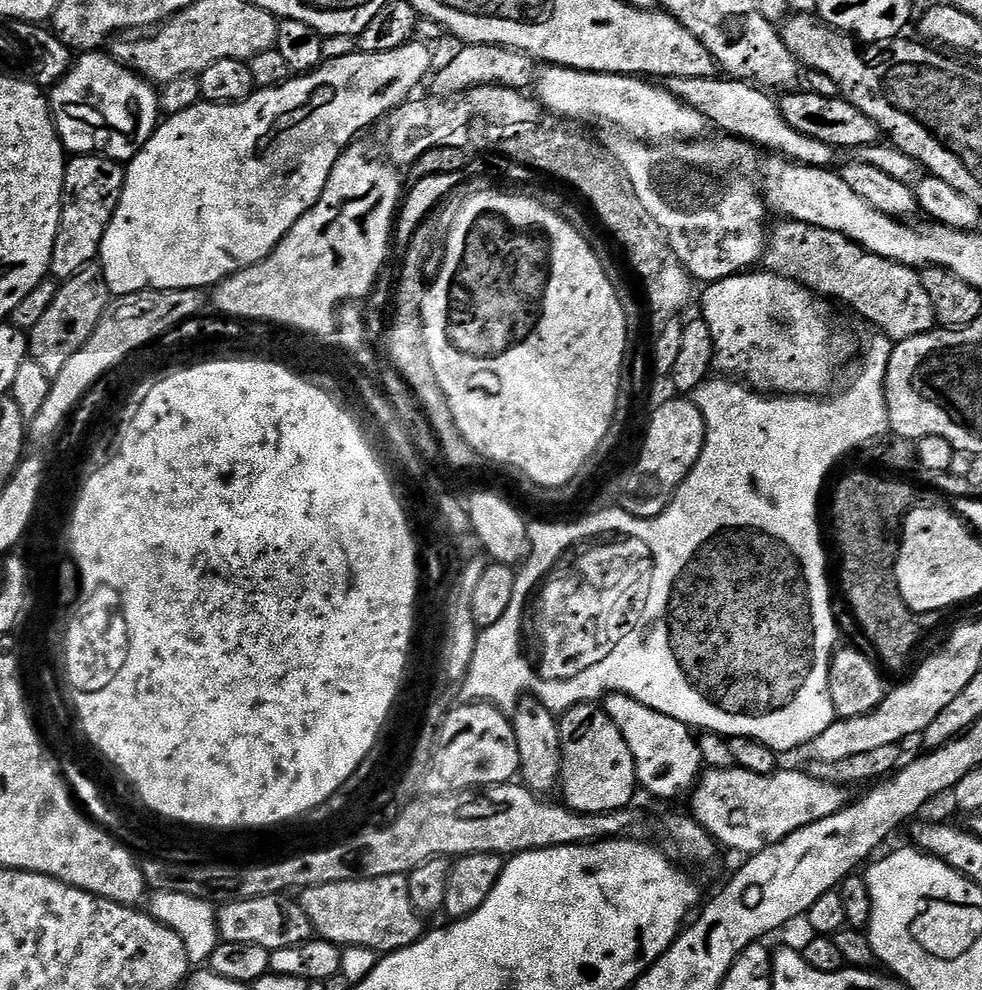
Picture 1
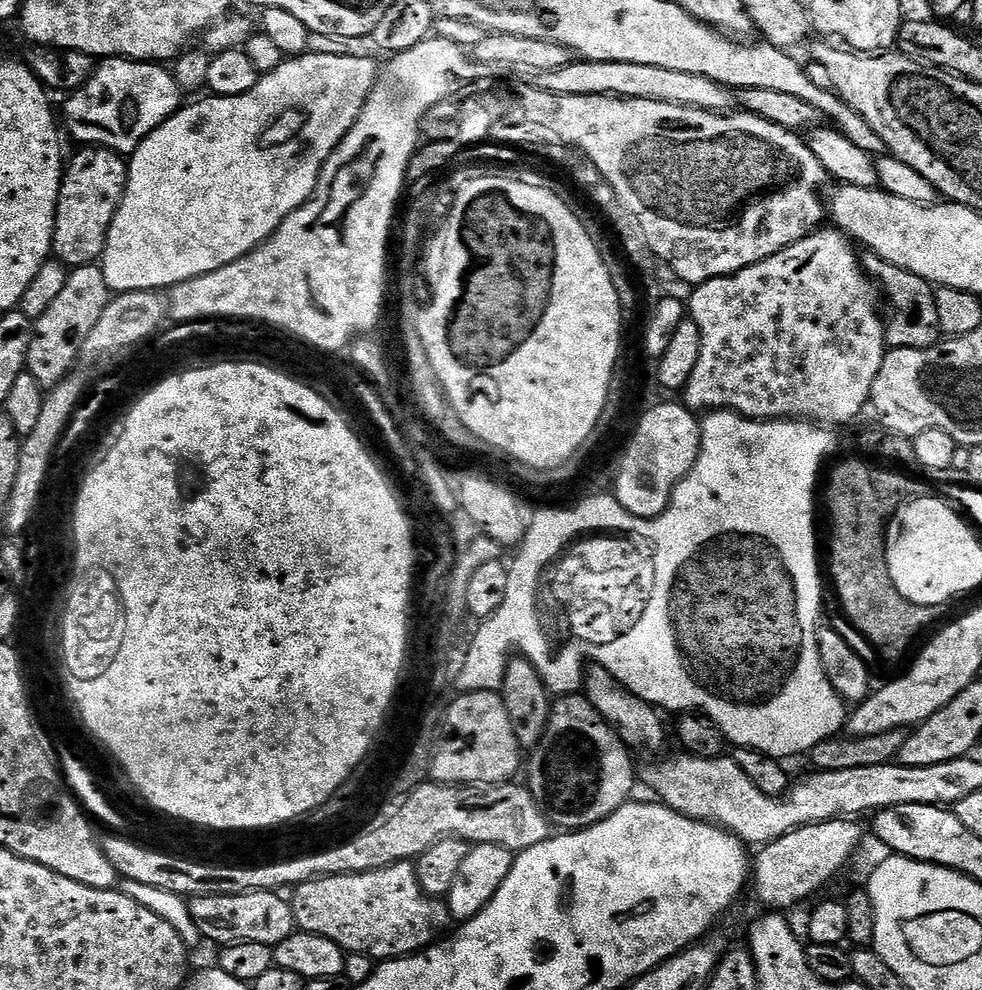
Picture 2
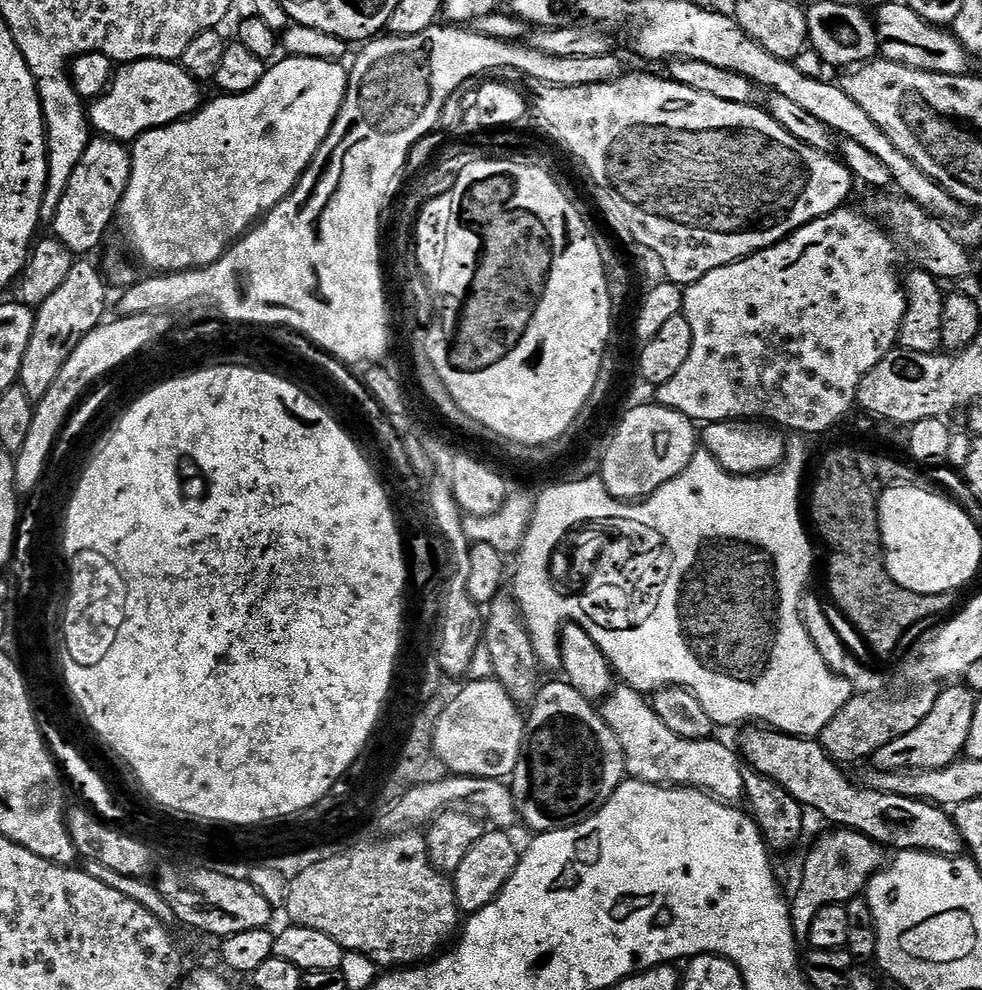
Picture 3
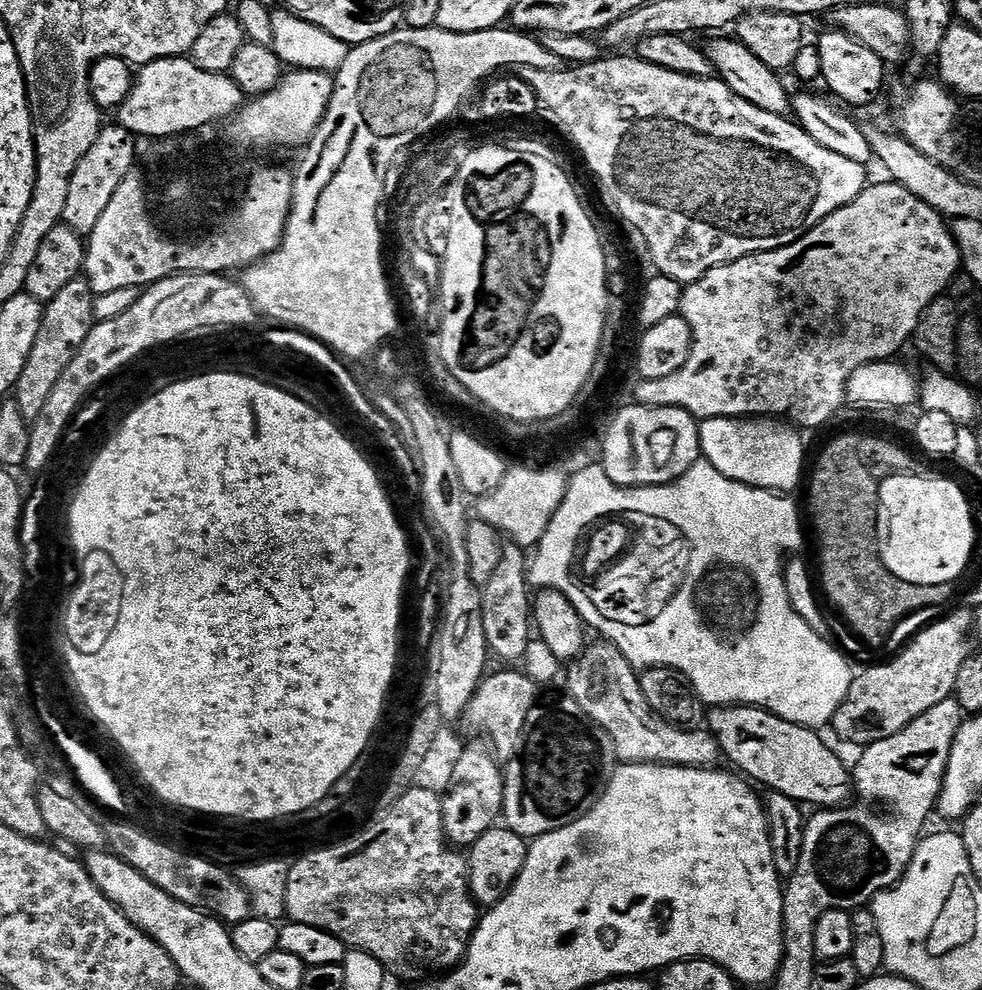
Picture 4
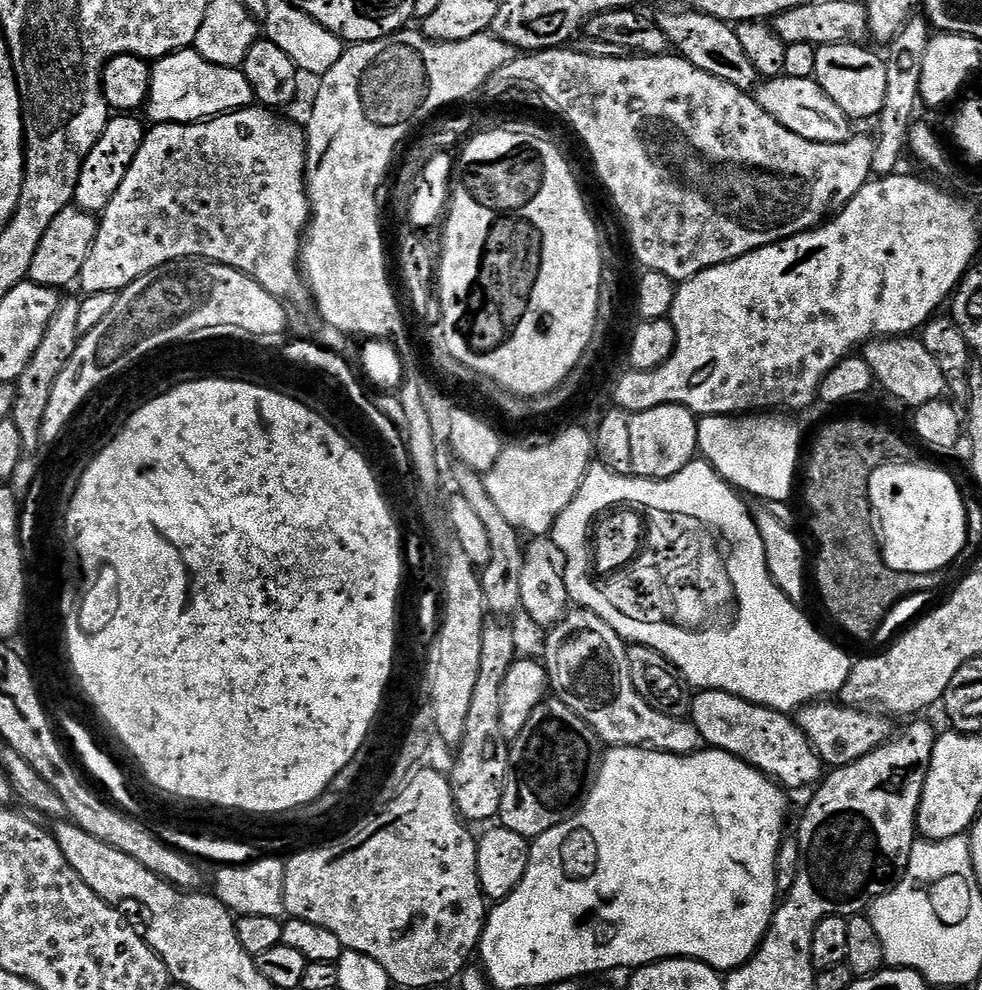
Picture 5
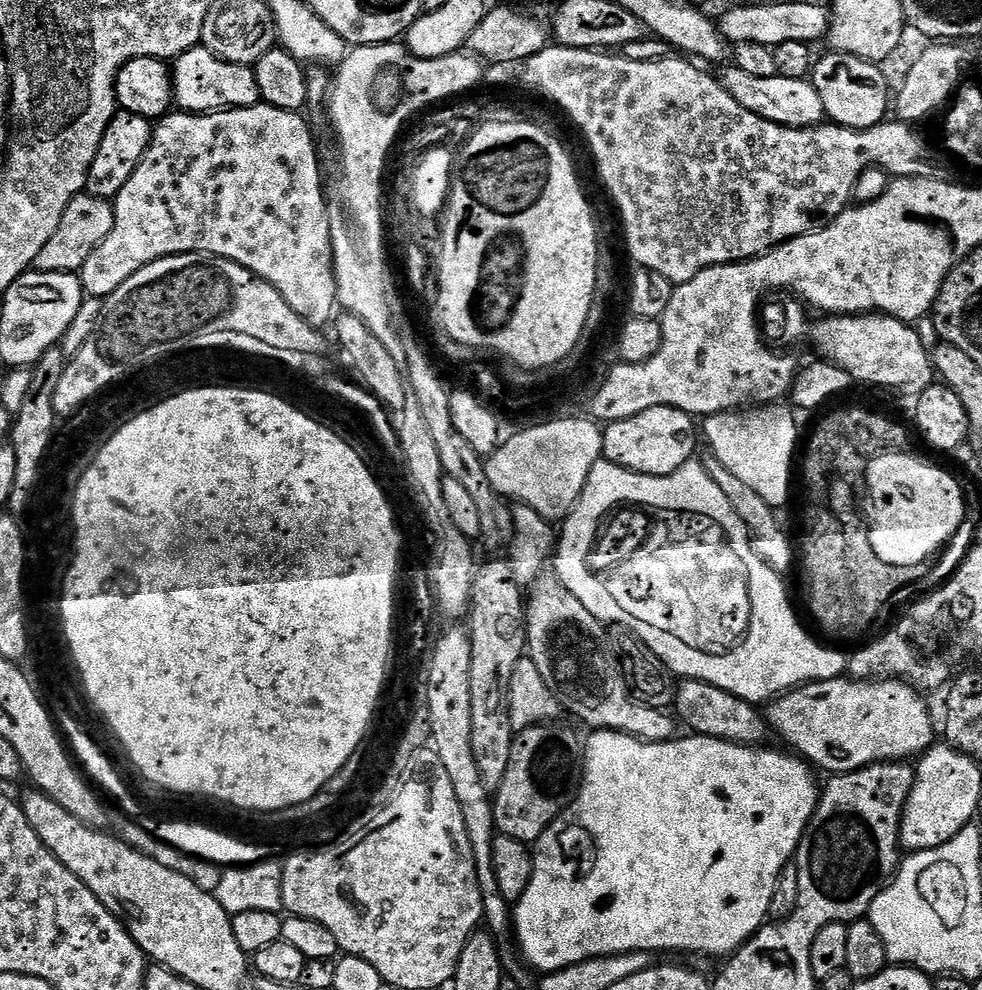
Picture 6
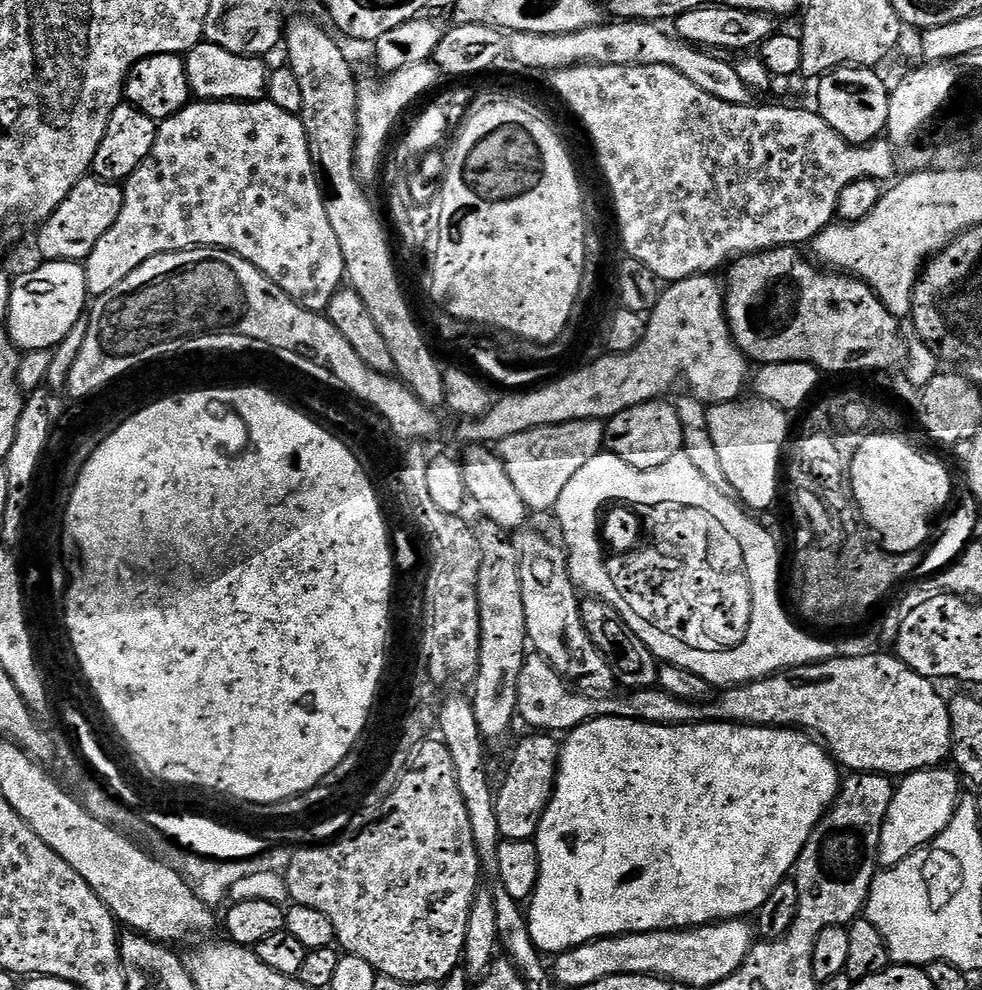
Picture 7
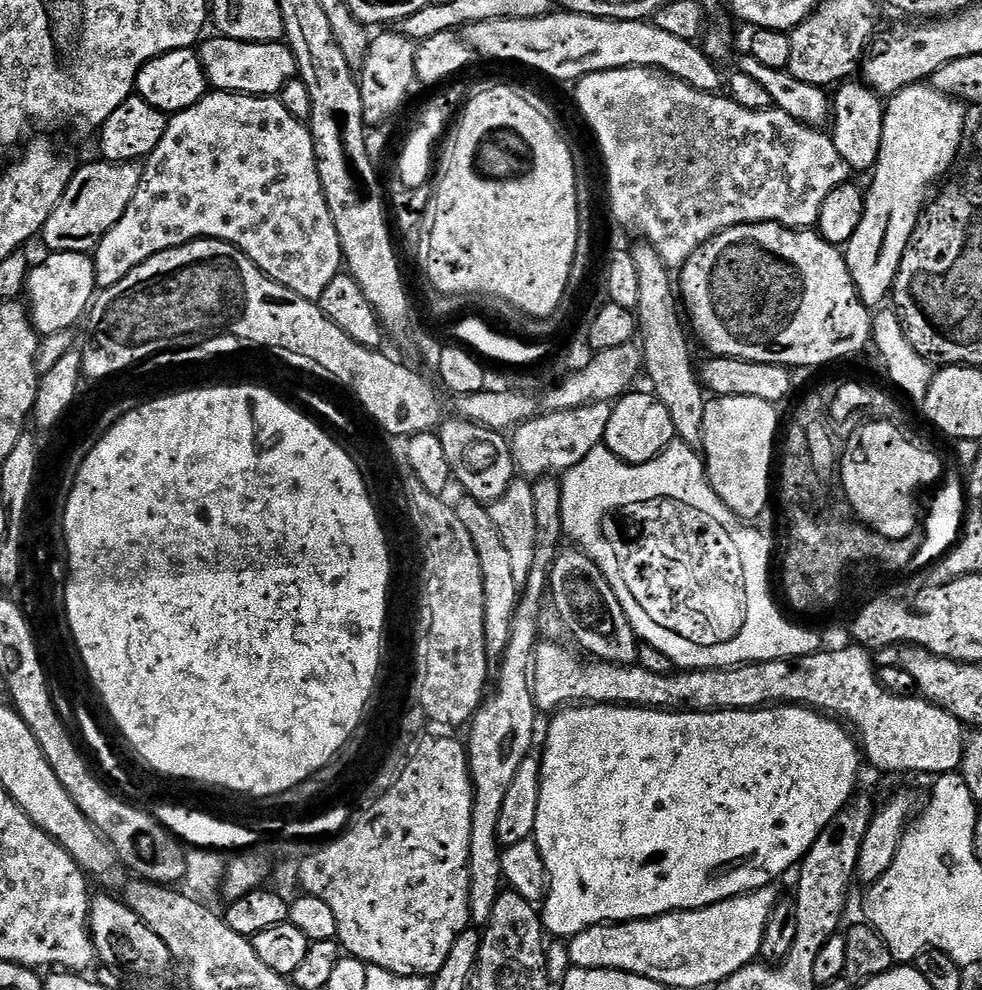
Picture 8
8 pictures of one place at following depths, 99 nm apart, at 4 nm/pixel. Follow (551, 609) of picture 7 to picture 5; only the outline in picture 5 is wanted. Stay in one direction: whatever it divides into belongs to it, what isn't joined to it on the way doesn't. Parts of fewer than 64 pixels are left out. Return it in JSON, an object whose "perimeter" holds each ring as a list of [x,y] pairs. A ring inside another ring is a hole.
{"perimeter":[[[587,607],[576,608],[565,612],[564,617],[547,629],[544,640],[544,656],[542,663],[548,672],[548,687],[555,699],[561,700],[578,718],[582,718],[595,730],[605,745],[614,748],[654,748],[658,752],[669,752],[679,756],[688,756],[691,752],[699,752],[702,741],[698,730],[691,719],[670,718],[654,710],[634,690],[634,682],[630,678],[630,662],[628,661],[629,645],[621,633],[608,625],[607,619]]]}

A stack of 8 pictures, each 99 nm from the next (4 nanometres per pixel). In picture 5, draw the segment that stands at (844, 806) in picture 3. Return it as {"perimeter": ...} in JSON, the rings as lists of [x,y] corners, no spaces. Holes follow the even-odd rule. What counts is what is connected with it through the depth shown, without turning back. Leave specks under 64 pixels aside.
{"perimeter":[[[706,688],[693,695],[690,719],[708,748],[716,748],[746,762],[785,789],[811,789],[819,785],[825,775],[826,766],[820,755],[810,746],[806,734],[802,734],[791,715],[775,712],[729,692]]]}

